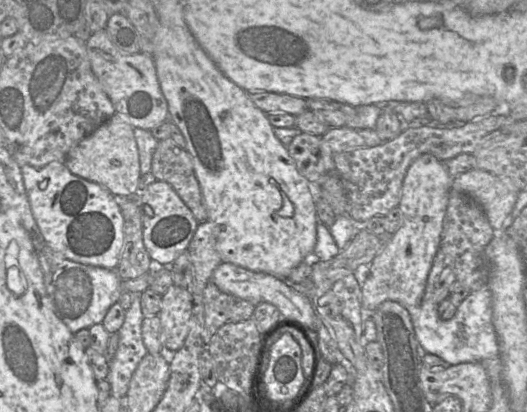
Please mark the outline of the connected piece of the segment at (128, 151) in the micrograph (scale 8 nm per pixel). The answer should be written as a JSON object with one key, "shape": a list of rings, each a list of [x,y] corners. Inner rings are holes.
{"shape":[[[114,113],[71,148],[65,158],[65,166],[72,174],[100,185],[114,197],[133,196],[137,192],[141,177],[139,154],[133,129],[134,127],[127,123],[123,116]]]}

